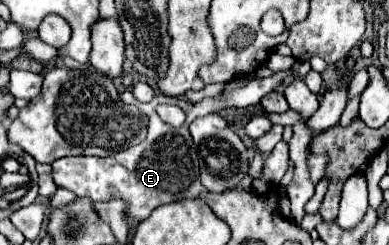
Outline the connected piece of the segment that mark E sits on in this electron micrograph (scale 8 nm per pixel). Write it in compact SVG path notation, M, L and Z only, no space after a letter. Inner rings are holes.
M280 71L280 73L274 73L266 79L252 79L246 87L232 91L228 101L212 97L212 99L204 99L200 103L190 103L184 97L168 97L168 95L158 93L150 103L140 103L134 99L134 95L130 91L124 91L120 95L120 99L124 103L136 105L142 113L148 115L148 119L150 119L148 139L144 139L142 143L138 143L134 147L128 147L126 151L112 153L108 157L62 157L62 159L52 163L54 183L58 187L72 191L78 197L86 195L94 201L108 201L112 197L126 199L130 203L128 215L136 217L138 221L146 219L156 207L160 207L164 203L172 203L172 201L180 201L180 199L194 199L202 193L202 185L198 179L198 151L194 151L194 141L192 141L192 135L188 131L188 125L196 117L204 117L208 113L214 113L214 111L220 111L226 107L258 105L264 95L274 91L288 77L292 77L292 71ZM160 103L178 105L186 113L186 121L180 129L170 127L168 123L164 123L158 117L156 105L160 105Z

